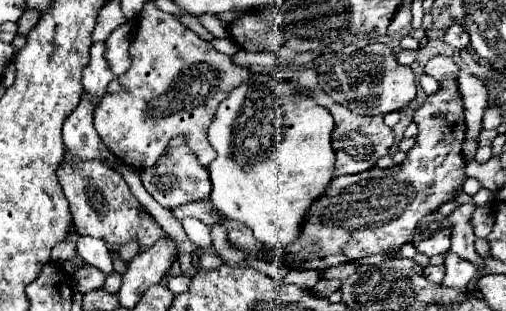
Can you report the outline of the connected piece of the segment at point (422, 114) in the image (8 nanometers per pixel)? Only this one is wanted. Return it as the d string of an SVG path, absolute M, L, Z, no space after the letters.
M446 77L440 83L440 89L434 95L428 95L426 101L418 107L414 113L414 123L418 125L416 145L408 151L408 157L390 169L372 167L368 171L346 175L346 177L334 177L326 195L322 195L308 213L306 223L302 225L300 239L292 245L288 245L284 251L276 253L282 257L282 263L288 269L328 269L334 265L350 263L358 257L366 255L388 255L400 251L402 245L412 241L414 229L418 221L438 211L440 205L446 201L452 201L456 193L462 191L462 185L466 181L466 159L462 155L462 143L466 139L466 119L464 119L464 101L458 91L458 79Z

